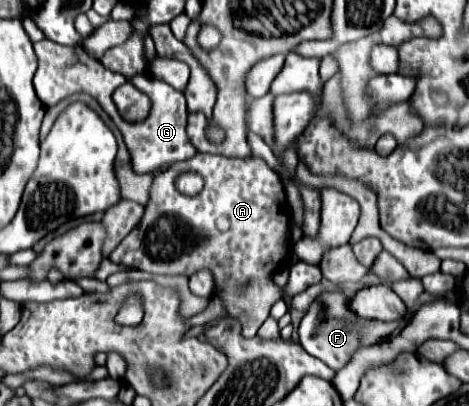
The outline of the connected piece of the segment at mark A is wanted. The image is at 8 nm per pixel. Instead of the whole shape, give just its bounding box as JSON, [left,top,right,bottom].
[109,154,289,338]

